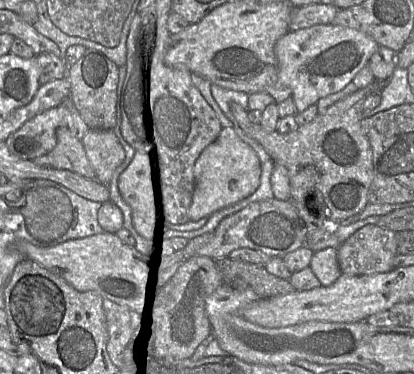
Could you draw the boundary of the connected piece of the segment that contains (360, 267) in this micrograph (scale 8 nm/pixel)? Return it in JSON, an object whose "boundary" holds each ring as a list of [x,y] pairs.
{"boundary":[[[377,224],[365,225],[337,248],[340,271],[347,275],[389,272],[396,256],[396,232]]]}

